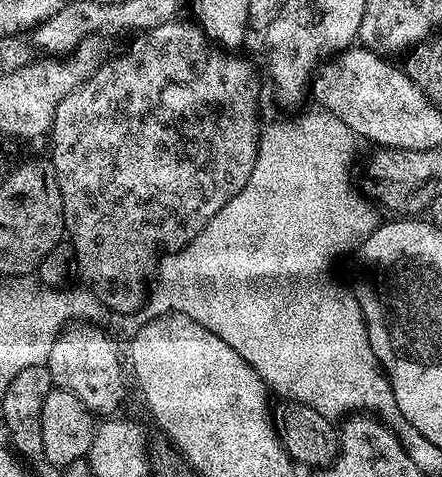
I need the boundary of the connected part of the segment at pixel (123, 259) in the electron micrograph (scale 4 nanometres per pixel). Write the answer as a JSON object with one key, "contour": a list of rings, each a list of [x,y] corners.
{"contour":[[[182,19],[166,21],[163,25],[158,25],[154,29],[147,29],[139,32],[133,38],[134,42],[127,47],[123,53],[118,53],[114,58],[103,60],[98,70],[84,82],[80,87],[76,87],[76,91],[72,91],[72,95],[68,95],[56,107],[56,115],[54,122],[48,134],[48,142],[50,141],[50,157],[49,164],[54,166],[54,174],[56,179],[62,185],[62,206],[64,207],[64,219],[67,226],[82,225],[82,249],[80,245],[80,277],[84,280],[85,288],[93,293],[99,306],[103,310],[111,309],[114,313],[134,313],[137,309],[143,308],[144,302],[148,297],[148,282],[151,280],[152,274],[159,268],[163,257],[168,253],[179,253],[185,245],[189,245],[192,239],[196,239],[196,235],[200,235],[200,231],[204,231],[204,227],[208,223],[208,219],[212,219],[212,215],[216,215],[216,211],[220,211],[220,207],[224,207],[228,203],[228,199],[232,199],[236,195],[240,195],[240,191],[244,191],[244,187],[248,183],[248,179],[252,175],[252,167],[256,167],[256,159],[258,158],[258,139],[260,136],[260,124],[258,125],[258,77],[254,74],[254,69],[246,61],[241,61],[238,57],[233,57],[233,52],[223,51],[219,46],[213,44],[209,37],[202,32],[195,24],[189,23],[185,25]]]}

